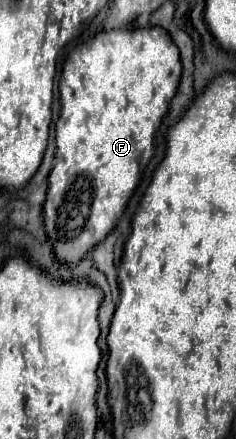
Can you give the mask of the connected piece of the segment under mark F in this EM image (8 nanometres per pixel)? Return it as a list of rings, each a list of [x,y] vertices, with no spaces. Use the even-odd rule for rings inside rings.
[[[163,28],[97,32],[85,42],[77,56],[67,60],[61,72],[61,114],[55,124],[55,166],[49,174],[47,218],[45,232],[53,244],[53,254],[59,262],[75,266],[89,250],[93,250],[115,228],[133,196],[143,166],[155,152],[155,132],[169,110],[169,102],[177,94],[183,66],[179,48]]]

